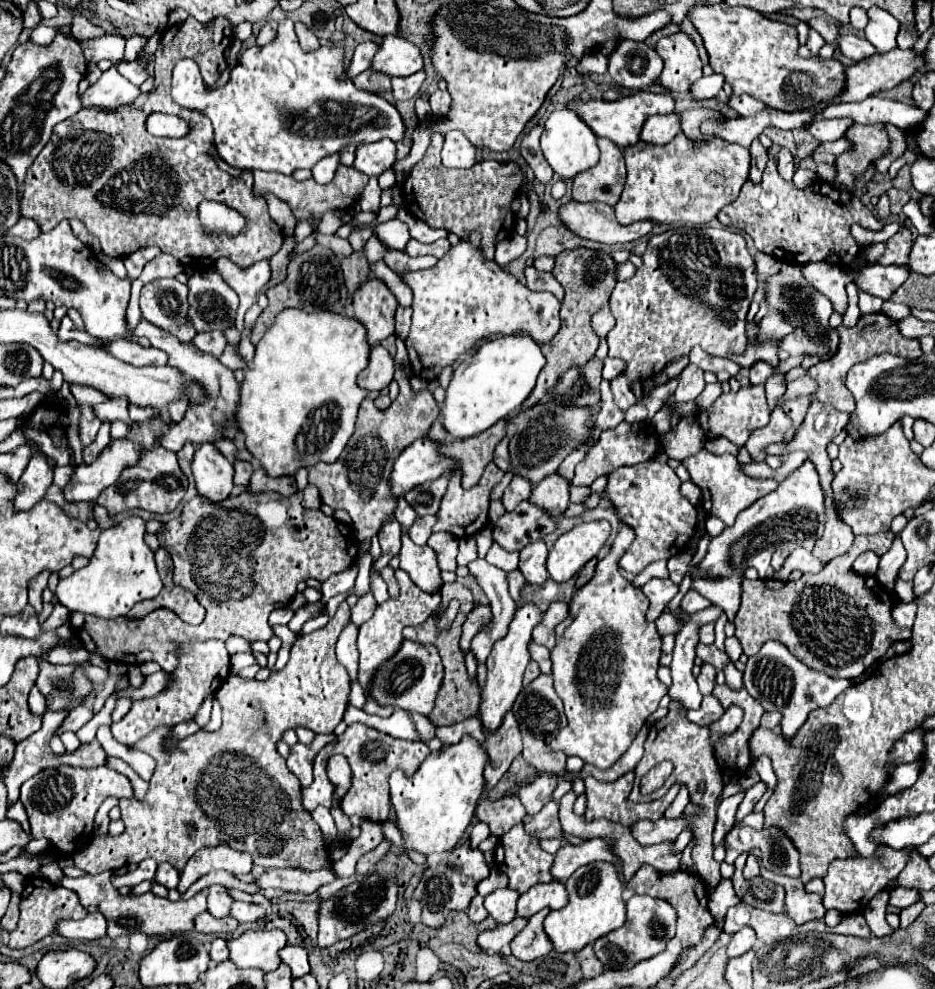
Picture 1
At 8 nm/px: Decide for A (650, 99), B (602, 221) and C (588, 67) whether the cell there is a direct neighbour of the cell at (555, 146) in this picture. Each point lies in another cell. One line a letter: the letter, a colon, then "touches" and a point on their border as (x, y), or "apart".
A: touches (583, 120)
B: apart
C: apart

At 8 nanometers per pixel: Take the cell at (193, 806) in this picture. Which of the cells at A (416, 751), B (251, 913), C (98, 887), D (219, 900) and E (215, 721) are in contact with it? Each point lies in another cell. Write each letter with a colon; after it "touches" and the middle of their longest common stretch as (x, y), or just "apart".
A: touches (302, 804)
B: apart
C: touches (99, 874)
D: apart
E: touches (222, 717)

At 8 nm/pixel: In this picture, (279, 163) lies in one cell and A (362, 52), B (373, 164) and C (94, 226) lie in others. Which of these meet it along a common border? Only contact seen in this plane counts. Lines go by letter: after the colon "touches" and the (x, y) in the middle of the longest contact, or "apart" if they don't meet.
A: touches (346, 76)
B: touches (379, 140)
C: touches (188, 108)

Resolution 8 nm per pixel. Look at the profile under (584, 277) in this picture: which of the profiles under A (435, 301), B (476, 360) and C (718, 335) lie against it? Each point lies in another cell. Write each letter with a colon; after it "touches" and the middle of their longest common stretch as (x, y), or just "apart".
A: touches (559, 326)
B: touches (538, 374)
C: touches (612, 291)

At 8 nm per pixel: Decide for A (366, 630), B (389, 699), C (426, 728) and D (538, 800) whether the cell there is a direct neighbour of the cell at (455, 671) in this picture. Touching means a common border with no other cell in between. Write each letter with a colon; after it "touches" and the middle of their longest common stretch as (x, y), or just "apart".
A: touches (415, 625)
B: touches (441, 662)
C: touches (430, 722)
D: apart

